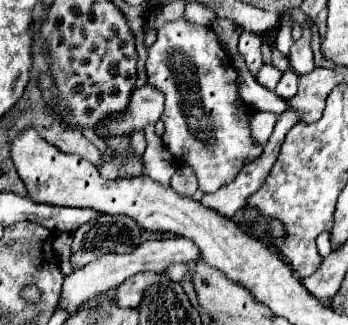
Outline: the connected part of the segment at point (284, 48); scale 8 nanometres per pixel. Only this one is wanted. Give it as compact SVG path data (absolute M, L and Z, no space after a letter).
M287 18L287 24L279 28L277 38L275 38L275 48L277 48L283 56L287 56L289 50L291 50L291 46L293 46L293 38L291 38L291 26L289 26L289 22L291 22L291 20Z

